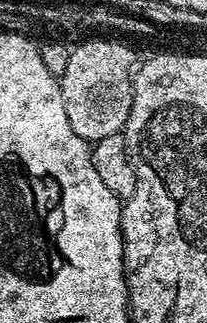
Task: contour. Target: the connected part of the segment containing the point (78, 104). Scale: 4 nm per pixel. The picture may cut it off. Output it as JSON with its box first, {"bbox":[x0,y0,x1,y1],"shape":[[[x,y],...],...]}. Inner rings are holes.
{"bbox":[60,36,134,144],"shape":[[[91,36],[79,41],[71,49],[68,56],[68,68],[64,68],[64,72],[60,75],[60,85],[64,96],[64,112],[68,112],[68,124],[72,124],[72,132],[76,132],[76,136],[93,144],[104,136],[122,134],[125,131],[134,96],[134,91],[129,88],[129,78],[127,78],[130,61],[131,56],[127,50],[123,50],[120,46],[110,45],[108,40],[103,42],[100,36]]]}

